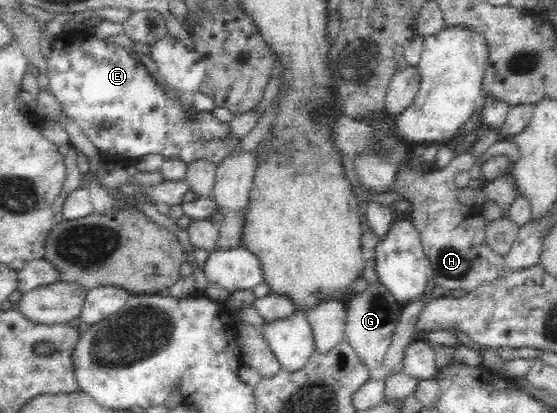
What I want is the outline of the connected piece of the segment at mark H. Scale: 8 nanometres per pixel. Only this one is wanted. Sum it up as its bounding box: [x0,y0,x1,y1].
[392,142,520,292]

